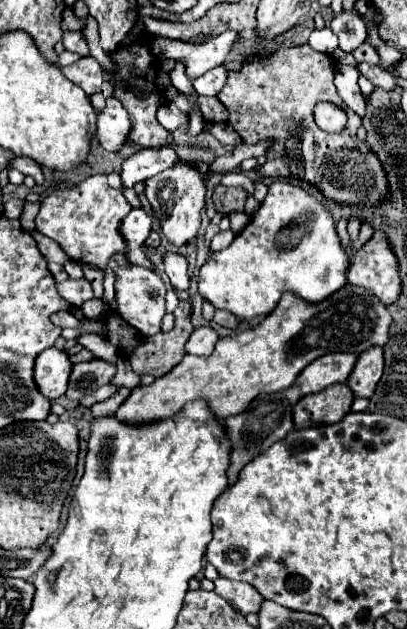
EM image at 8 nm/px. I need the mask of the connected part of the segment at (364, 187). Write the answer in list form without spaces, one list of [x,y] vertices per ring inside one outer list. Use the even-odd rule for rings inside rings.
[[[296,45],[296,47],[284,47],[284,49],[278,49],[276,53],[272,53],[272,57],[268,59],[268,63],[248,63],[242,71],[230,71],[228,73],[228,79],[226,79],[226,85],[222,87],[222,91],[216,95],[218,99],[220,99],[220,103],[228,109],[228,113],[230,113],[230,119],[228,119],[228,123],[238,131],[238,135],[244,139],[244,141],[250,141],[250,143],[258,143],[260,139],[266,139],[266,137],[274,137],[274,145],[272,145],[272,149],[268,149],[268,153],[266,153],[266,165],[264,167],[260,167],[258,169],[258,173],[260,173],[260,177],[276,177],[276,179],[302,179],[302,181],[308,181],[308,183],[312,183],[312,185],[316,185],[328,199],[334,199],[334,201],[340,201],[340,203],[352,203],[352,205],[356,205],[356,203],[362,203],[362,205],[378,205],[378,201],[382,201],[382,197],[386,197],[386,173],[382,171],[382,163],[378,161],[378,157],[374,157],[374,153],[370,153],[370,149],[364,145],[364,141],[360,141],[358,137],[356,137],[356,129],[360,127],[360,123],[362,123],[362,119],[354,113],[354,111],[350,111],[348,107],[346,107],[346,103],[342,101],[342,97],[338,97],[338,91],[336,91],[336,85],[334,85],[334,71],[336,71],[336,61],[334,61],[334,57],[332,55],[328,55],[328,53],[318,53],[318,51],[314,51],[314,49],[310,49],[310,45]],[[318,101],[330,101],[330,103],[334,103],[334,105],[338,105],[340,109],[344,109],[344,111],[350,111],[350,125],[346,125],[346,129],[342,129],[340,133],[322,133],[322,129],[314,123],[314,105],[318,103]]]

